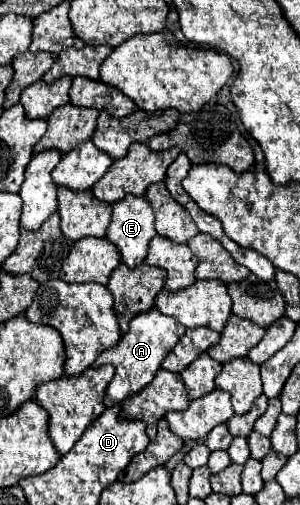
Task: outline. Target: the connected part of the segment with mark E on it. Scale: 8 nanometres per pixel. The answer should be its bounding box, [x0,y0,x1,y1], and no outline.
[105,197,155,269]

